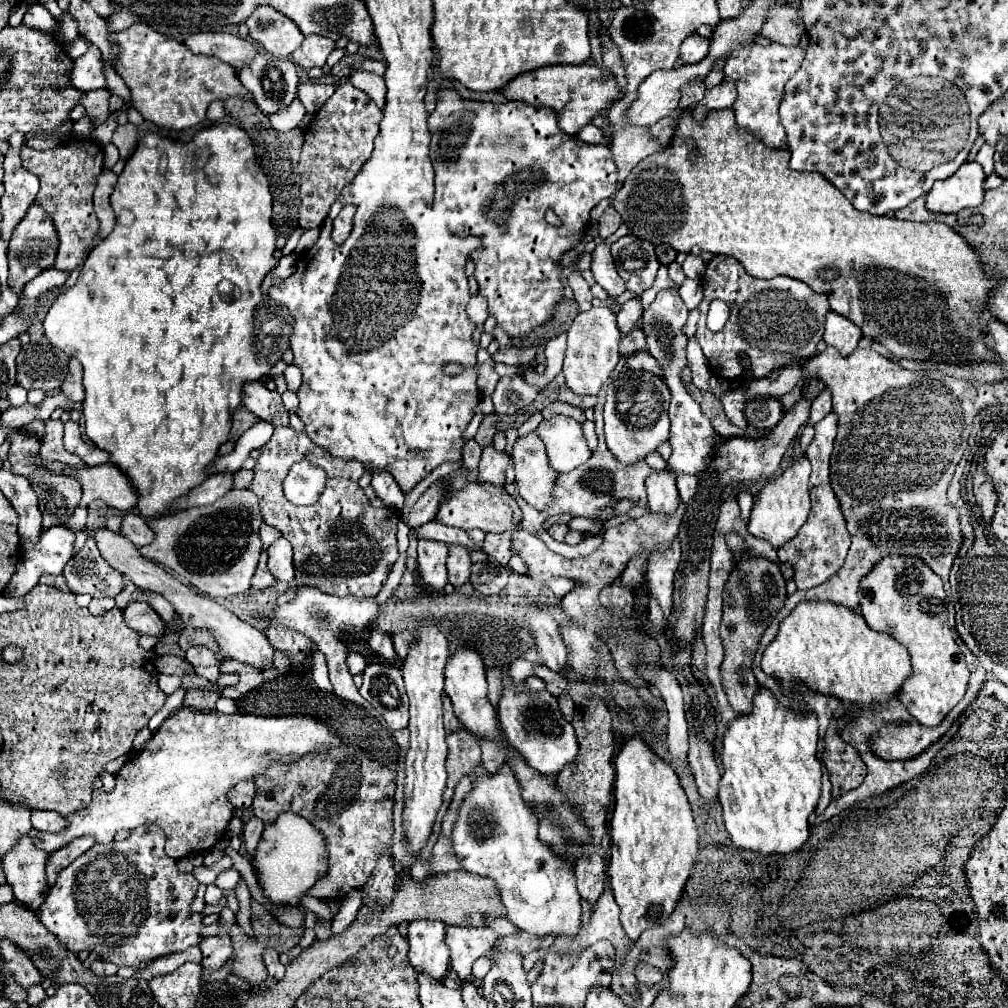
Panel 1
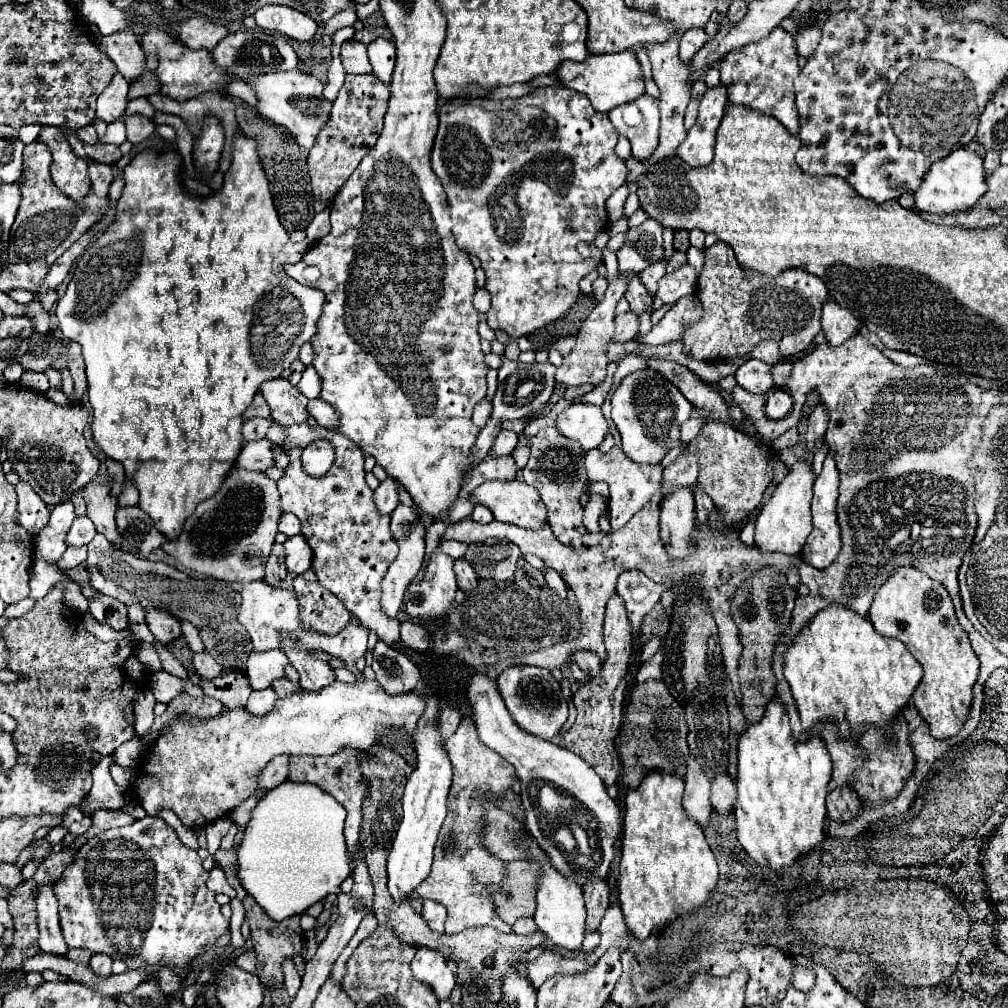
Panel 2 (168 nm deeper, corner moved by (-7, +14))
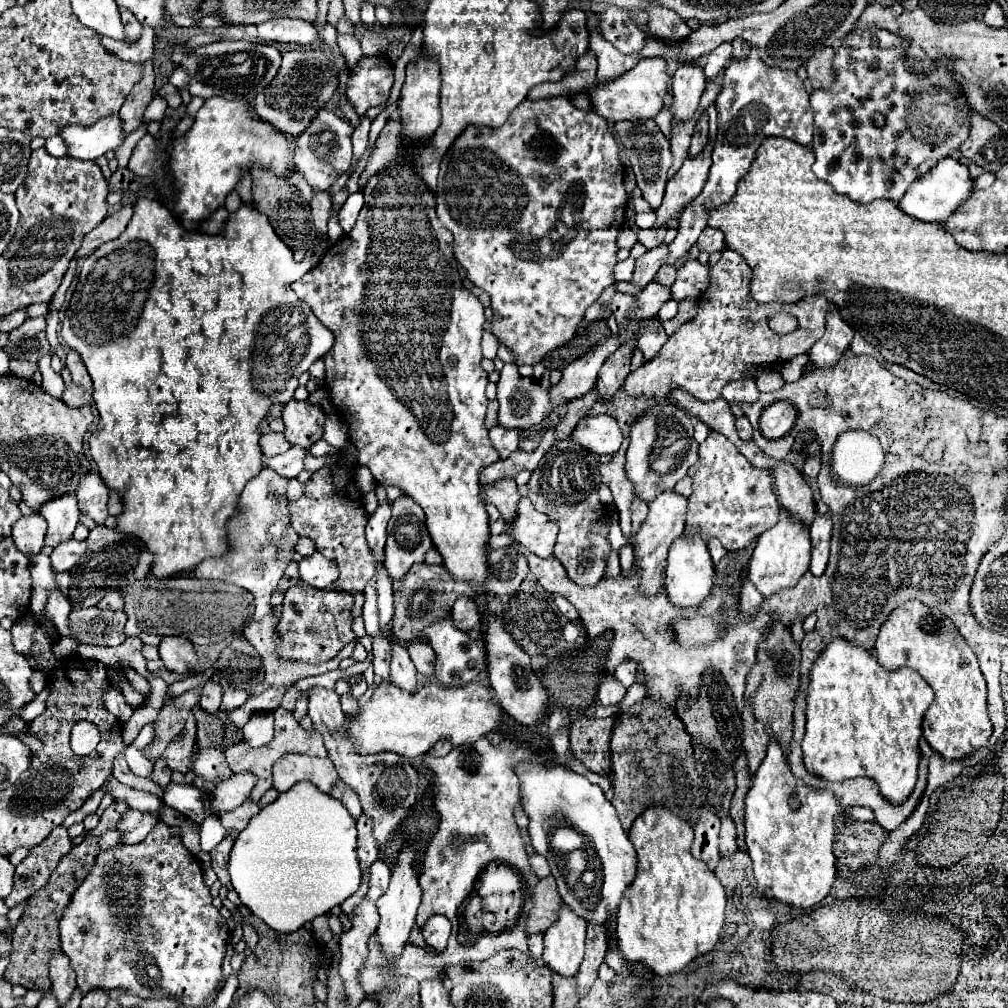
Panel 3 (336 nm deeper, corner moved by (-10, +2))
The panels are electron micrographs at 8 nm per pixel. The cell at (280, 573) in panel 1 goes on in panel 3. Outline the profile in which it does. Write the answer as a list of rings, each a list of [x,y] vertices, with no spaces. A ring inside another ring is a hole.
[[[319,552],[301,558],[299,562],[299,578],[301,582],[313,588],[327,588],[337,578],[337,568]]]

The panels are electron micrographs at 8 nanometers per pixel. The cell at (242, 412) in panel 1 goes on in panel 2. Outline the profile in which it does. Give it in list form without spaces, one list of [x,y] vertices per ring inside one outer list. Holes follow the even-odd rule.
[[[258,392],[250,404],[250,408],[244,412],[244,420],[250,418],[270,418],[270,408],[266,406],[266,400],[262,398],[262,394]]]

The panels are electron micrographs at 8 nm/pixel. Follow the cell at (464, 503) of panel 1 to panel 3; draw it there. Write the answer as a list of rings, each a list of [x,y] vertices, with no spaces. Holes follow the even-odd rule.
[[[525,496],[517,504],[515,518],[505,524],[505,534],[515,538],[533,554],[547,558],[553,554],[553,542],[557,536],[557,526],[547,514],[533,508],[531,500]]]

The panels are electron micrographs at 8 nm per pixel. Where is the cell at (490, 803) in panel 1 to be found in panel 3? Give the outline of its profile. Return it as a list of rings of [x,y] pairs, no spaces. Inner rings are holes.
[[[569,906],[557,910],[557,920],[545,932],[545,964],[563,976],[573,976],[579,970],[585,948],[587,922],[579,918]]]

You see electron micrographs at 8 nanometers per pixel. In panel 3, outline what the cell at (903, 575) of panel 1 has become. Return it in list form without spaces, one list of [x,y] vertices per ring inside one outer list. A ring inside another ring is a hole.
[[[909,600],[895,608],[881,624],[875,656],[885,668],[909,666],[917,670],[933,688],[935,700],[923,716],[923,736],[935,752],[947,760],[957,760],[987,744],[991,722],[985,704],[985,678],[979,670],[977,656],[965,638],[961,638],[951,618],[945,618],[945,614],[925,606],[923,602]]]

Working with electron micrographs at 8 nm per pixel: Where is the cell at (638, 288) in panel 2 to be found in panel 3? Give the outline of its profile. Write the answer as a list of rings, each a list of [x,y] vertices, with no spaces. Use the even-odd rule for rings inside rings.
[[[649,318],[639,332],[641,332],[639,334],[641,338],[637,340],[637,346],[641,348],[645,360],[651,360],[661,350],[661,346],[667,342],[667,334],[665,334],[659,318]]]

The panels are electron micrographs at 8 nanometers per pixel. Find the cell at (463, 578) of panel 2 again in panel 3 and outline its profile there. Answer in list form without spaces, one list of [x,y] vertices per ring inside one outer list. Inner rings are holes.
[[[471,596],[457,598],[455,604],[453,604],[453,620],[457,622],[457,628],[463,630],[463,632],[475,628],[479,624],[479,620],[481,620],[477,602]]]

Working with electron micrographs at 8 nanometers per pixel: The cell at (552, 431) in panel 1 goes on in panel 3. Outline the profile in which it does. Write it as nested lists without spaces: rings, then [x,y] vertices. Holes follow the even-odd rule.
[[[599,414],[581,418],[571,434],[571,440],[591,450],[593,454],[601,456],[601,454],[615,454],[621,446],[623,434],[613,416]]]

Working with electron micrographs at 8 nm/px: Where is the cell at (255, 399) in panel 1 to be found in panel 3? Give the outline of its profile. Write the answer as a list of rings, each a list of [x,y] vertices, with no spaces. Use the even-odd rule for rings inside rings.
[[[289,400],[287,404],[283,404],[283,434],[293,446],[309,450],[311,444],[323,436],[323,420],[325,412],[309,402]]]

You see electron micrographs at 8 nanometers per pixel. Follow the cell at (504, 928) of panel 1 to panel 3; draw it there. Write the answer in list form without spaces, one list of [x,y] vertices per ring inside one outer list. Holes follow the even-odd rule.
[[[541,932],[529,934],[527,936],[527,944],[529,944],[529,950],[531,950],[533,958],[539,958],[543,954],[543,934]]]

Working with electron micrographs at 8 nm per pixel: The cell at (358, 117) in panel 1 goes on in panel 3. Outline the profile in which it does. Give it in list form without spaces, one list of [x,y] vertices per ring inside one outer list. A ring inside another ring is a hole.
[[[363,114],[363,116],[359,118],[359,124],[355,126],[353,136],[351,136],[351,144],[353,144],[353,162],[351,162],[351,170],[349,170],[347,174],[351,174],[351,172],[359,166],[363,154],[365,154],[367,148],[369,148],[369,128],[371,128],[371,118],[369,118],[367,114]]]

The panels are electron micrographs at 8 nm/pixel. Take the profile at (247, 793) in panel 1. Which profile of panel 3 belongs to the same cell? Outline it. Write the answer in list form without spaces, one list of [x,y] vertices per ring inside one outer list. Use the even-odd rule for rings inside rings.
[[[285,756],[273,764],[273,788],[281,794],[287,792],[297,782],[313,782],[321,792],[329,792],[339,774],[329,762],[329,758],[311,758],[311,756]]]

